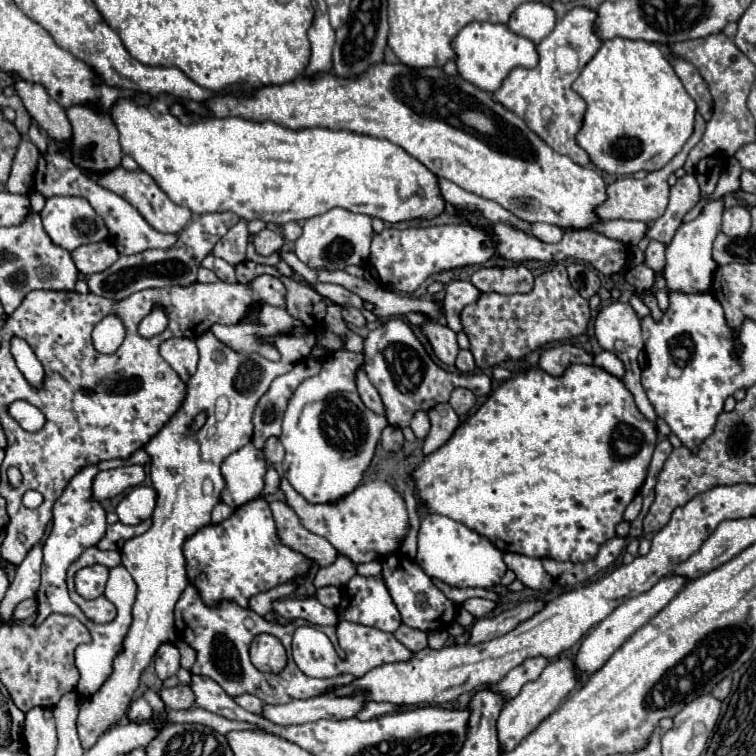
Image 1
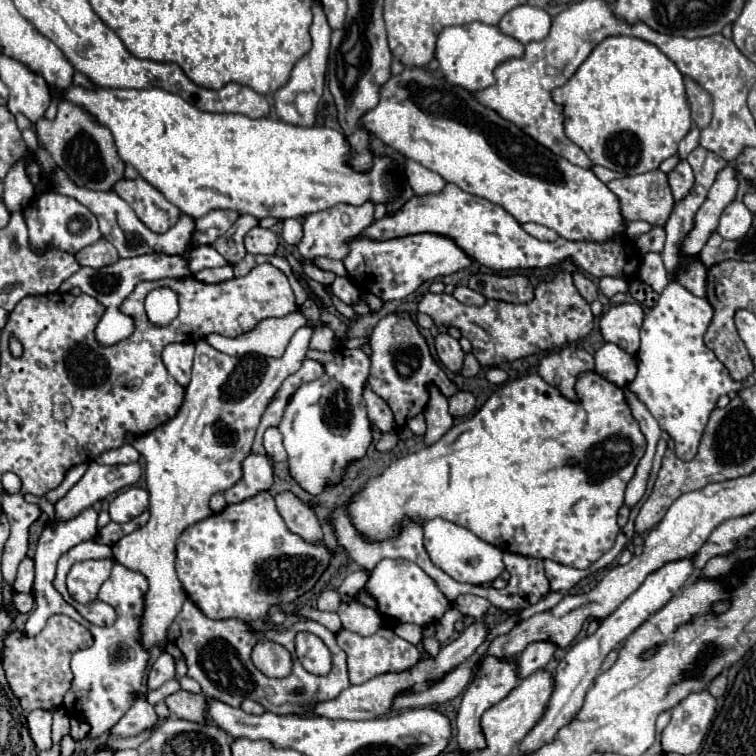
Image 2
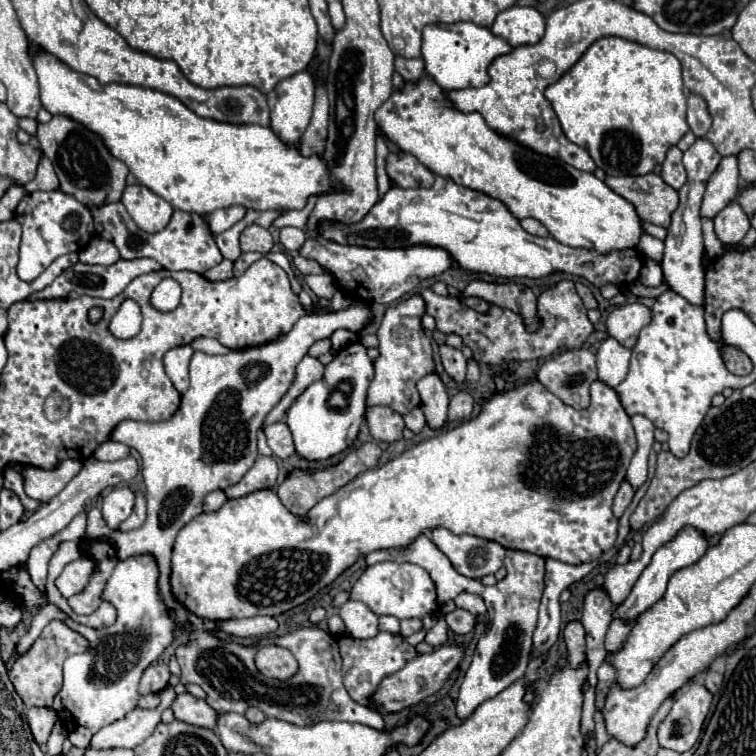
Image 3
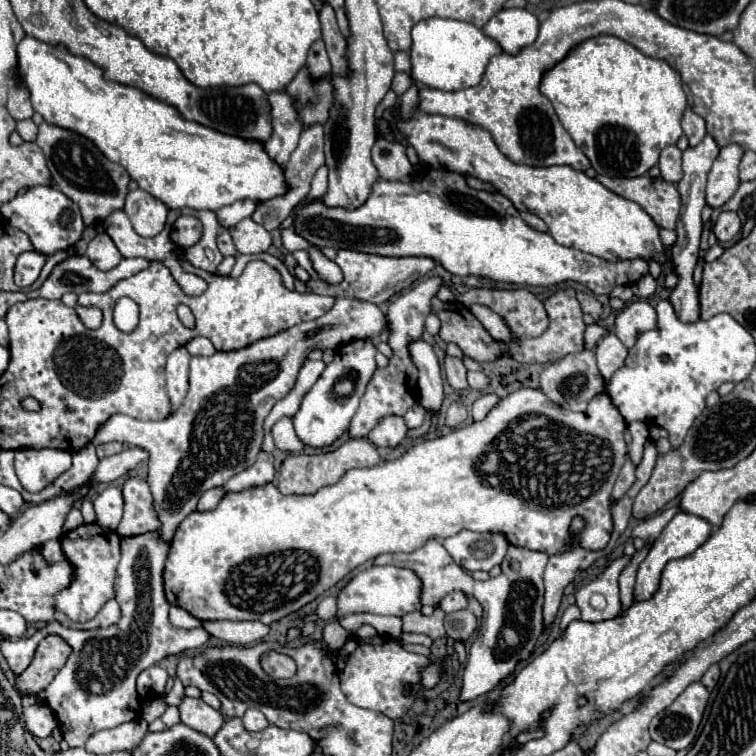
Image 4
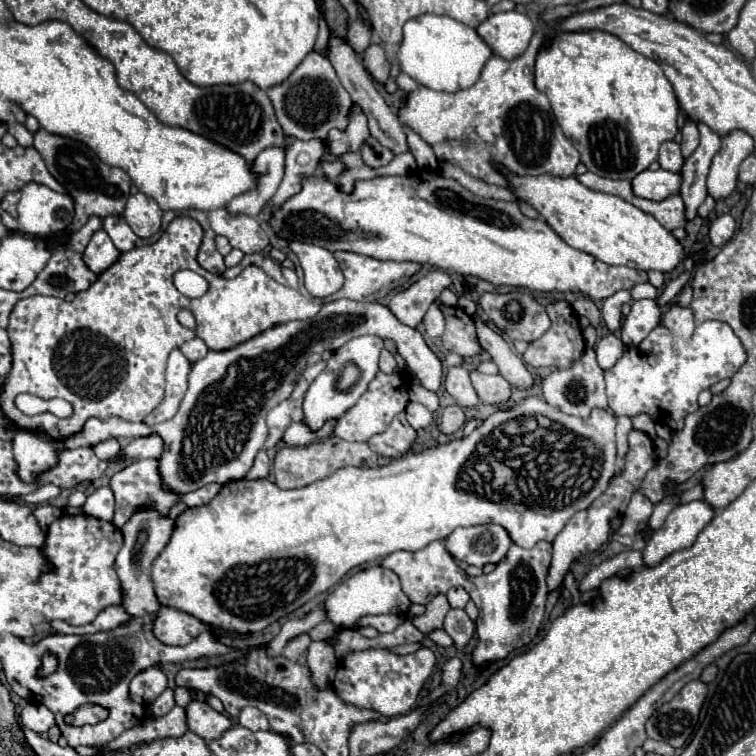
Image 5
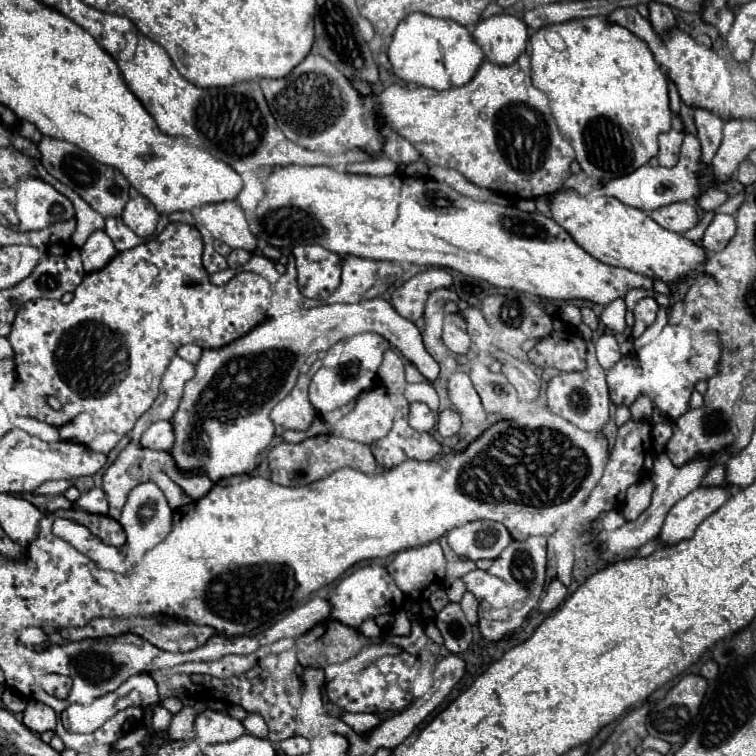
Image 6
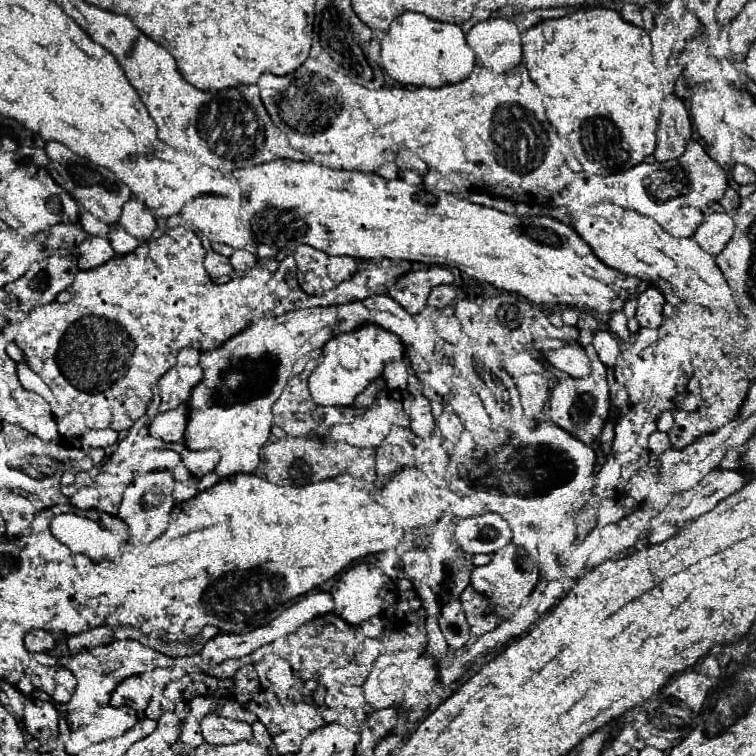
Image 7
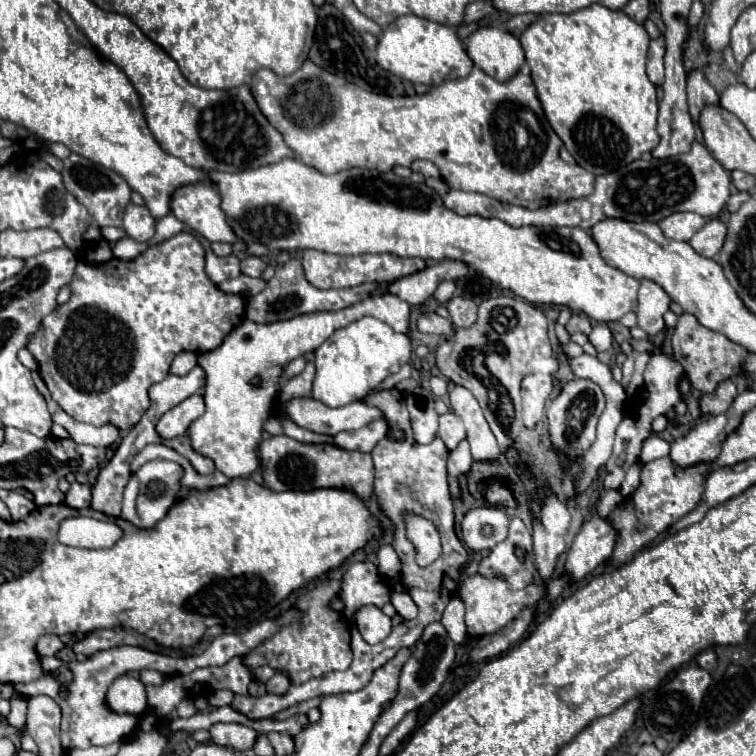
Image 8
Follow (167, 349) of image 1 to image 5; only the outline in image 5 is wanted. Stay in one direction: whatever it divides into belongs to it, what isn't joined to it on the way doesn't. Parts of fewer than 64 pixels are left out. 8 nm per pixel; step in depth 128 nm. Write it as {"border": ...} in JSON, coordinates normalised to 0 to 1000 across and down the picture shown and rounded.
{"border":[[[228,463],[220,484],[220,521],[214,534],[190,556],[193,561],[206,561],[228,553],[235,545],[235,537],[243,526],[243,519],[249,513],[249,492],[251,492],[251,476],[238,466]]]}

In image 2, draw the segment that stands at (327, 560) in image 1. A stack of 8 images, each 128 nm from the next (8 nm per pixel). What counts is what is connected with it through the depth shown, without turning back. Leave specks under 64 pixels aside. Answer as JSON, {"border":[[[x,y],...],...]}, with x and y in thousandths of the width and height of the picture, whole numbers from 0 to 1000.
{"border":[[[373,651],[365,656],[365,672],[376,685],[381,701],[394,706],[407,720],[429,720],[426,696],[413,672],[407,672],[399,661],[394,661],[386,651]]]}

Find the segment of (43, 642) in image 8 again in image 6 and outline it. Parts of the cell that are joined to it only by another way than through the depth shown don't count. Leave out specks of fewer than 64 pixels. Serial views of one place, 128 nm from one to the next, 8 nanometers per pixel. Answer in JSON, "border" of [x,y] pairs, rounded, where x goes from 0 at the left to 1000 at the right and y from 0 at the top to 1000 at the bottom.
{"border":[[[40,828],[40,831],[26,833],[24,844],[26,844],[26,849],[37,852],[38,856],[45,856],[48,852],[56,852],[56,849],[61,847],[61,839],[58,839],[53,831],[42,831],[42,828]]]}

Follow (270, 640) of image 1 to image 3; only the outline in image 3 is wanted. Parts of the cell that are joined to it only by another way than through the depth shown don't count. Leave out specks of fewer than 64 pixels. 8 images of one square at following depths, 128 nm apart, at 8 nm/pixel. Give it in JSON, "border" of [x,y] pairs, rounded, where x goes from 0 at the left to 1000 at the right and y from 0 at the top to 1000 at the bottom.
{"border":[[[349,854],[339,865],[339,884],[352,894],[352,897],[365,897],[365,899],[378,899],[384,897],[394,876],[386,868],[384,860],[370,857],[370,854]]]}

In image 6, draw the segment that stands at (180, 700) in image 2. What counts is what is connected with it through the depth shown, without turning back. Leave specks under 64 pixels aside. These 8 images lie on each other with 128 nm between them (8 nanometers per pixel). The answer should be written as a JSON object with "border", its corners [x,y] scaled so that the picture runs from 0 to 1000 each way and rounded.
{"border":[[[270,939],[257,952],[259,976],[267,984],[288,984],[288,981],[307,981],[317,976],[325,963],[317,952],[307,950],[304,944],[294,944],[286,939]]]}

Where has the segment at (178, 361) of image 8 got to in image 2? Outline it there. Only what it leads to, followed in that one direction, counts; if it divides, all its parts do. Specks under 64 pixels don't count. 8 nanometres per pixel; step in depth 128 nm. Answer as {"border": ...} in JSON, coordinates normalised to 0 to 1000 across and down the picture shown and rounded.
{"border":[[[392,410],[373,421],[349,421],[333,437],[315,444],[302,447],[294,442],[278,442],[272,450],[286,463],[304,471],[347,468],[354,474],[370,474],[386,442],[399,431],[407,431],[407,423],[397,410]]]}

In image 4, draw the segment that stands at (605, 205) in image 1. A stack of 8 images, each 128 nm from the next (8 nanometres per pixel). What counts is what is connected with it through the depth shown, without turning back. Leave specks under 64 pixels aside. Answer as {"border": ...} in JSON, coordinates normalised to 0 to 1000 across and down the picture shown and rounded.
{"border":[[[791,233],[791,241],[799,243],[804,251],[815,254],[817,259],[847,270],[868,299],[886,304],[892,302],[902,272],[899,257],[892,243],[860,233],[844,233],[844,235]]]}

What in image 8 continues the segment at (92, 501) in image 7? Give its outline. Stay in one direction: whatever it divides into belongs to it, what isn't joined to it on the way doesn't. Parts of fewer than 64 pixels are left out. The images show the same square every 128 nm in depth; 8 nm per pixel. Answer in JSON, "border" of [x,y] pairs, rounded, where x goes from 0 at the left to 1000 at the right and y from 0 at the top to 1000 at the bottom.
{"border":[[[98,638],[93,643],[93,651],[87,653],[87,667],[93,672],[116,672],[119,669],[119,661],[122,661],[122,651],[119,651],[119,643],[116,640],[106,640],[106,638]]]}

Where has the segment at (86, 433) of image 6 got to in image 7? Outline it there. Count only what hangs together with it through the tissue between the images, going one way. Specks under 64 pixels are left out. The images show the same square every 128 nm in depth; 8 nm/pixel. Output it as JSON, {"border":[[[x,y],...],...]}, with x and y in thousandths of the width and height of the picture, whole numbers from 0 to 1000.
{"border":[[[98,545],[98,548],[90,548],[85,553],[77,553],[77,571],[79,577],[87,577],[87,579],[108,579],[111,571],[114,571],[114,558],[111,558],[111,550]]]}

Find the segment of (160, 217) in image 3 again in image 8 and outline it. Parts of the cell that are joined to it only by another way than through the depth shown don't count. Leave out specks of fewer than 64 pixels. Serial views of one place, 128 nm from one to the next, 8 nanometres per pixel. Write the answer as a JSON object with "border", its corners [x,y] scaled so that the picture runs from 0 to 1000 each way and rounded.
{"border":[[[180,270],[167,272],[161,302],[172,315],[183,320],[196,320],[204,312],[204,299],[206,299],[206,291],[201,288],[193,272],[180,272]]]}

